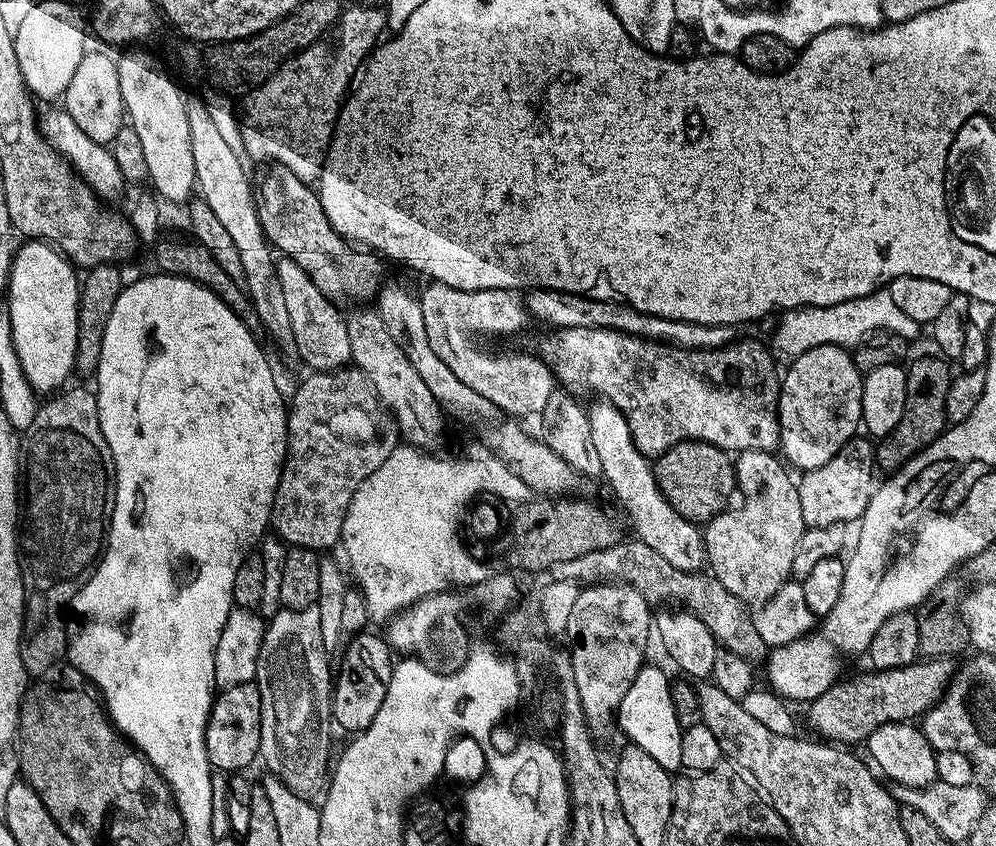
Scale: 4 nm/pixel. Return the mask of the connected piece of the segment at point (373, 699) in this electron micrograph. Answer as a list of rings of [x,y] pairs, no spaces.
[[[375,638],[364,639],[357,639],[347,651],[344,667],[341,669],[334,684],[334,716],[338,724],[341,724],[348,731],[348,734],[364,732],[366,726],[370,726],[370,722],[374,722],[374,718],[378,718],[378,713],[382,711],[382,706],[386,706],[386,698],[390,694],[390,686],[394,682],[398,671],[396,659],[389,654],[386,646],[382,646],[380,641]]]

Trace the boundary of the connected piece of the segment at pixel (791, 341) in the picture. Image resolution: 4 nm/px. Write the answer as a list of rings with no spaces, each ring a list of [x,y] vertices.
[[[886,288],[877,289],[860,298],[847,299],[846,302],[835,303],[834,306],[804,307],[789,309],[781,315],[781,322],[774,332],[773,349],[786,358],[793,360],[808,350],[820,345],[838,345],[854,348],[868,333],[887,331],[898,333],[905,340],[912,342],[922,332],[922,326],[905,313],[894,303],[894,298]]]

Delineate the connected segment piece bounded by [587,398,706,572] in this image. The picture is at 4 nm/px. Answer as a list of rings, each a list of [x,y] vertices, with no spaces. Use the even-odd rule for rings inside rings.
[[[593,399],[587,405],[590,418],[590,438],[594,438],[594,450],[602,462],[602,480],[612,487],[615,503],[628,511],[632,519],[635,539],[646,542],[650,550],[662,554],[670,566],[678,566],[683,572],[700,572],[705,567],[704,534],[697,525],[678,514],[674,506],[663,496],[656,481],[649,457],[643,456],[630,434],[626,418],[609,400]],[[593,402],[593,404],[591,404]]]

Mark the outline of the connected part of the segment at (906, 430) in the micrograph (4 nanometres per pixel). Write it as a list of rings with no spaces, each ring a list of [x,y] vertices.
[[[939,355],[920,356],[912,365],[907,365],[906,371],[906,410],[902,410],[902,418],[898,426],[889,436],[883,437],[875,445],[874,460],[877,465],[885,468],[885,473],[891,474],[897,472],[908,460],[920,455],[920,452],[926,446],[930,446],[944,431],[949,423],[946,414],[946,390],[950,390],[953,369],[950,367],[947,359]]]

